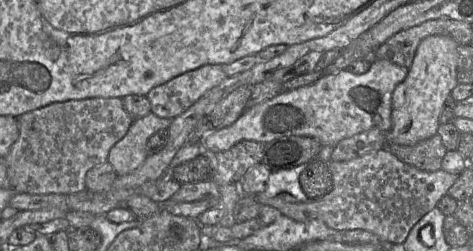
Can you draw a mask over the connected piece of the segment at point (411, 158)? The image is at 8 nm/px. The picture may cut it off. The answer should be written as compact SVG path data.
M438 133L415 145L387 143L384 149L401 161L426 172L442 169L442 160L447 152Z

